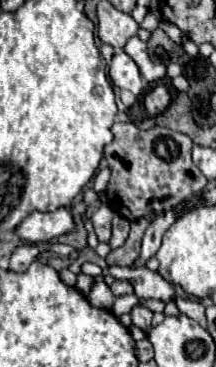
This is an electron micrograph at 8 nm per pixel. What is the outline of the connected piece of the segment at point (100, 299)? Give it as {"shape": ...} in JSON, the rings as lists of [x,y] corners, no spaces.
{"shape":[[[99,281],[99,283],[95,283],[93,289],[89,291],[87,301],[89,301],[93,307],[99,307],[99,309],[105,309],[105,311],[111,311],[113,301],[115,301],[115,295],[113,295],[111,289],[107,287],[107,283]]]}

